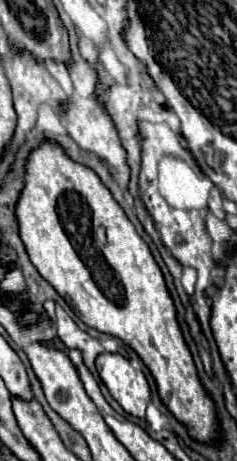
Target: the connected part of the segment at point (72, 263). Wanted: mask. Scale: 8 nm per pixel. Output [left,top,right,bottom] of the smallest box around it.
[16,140,218,442]

